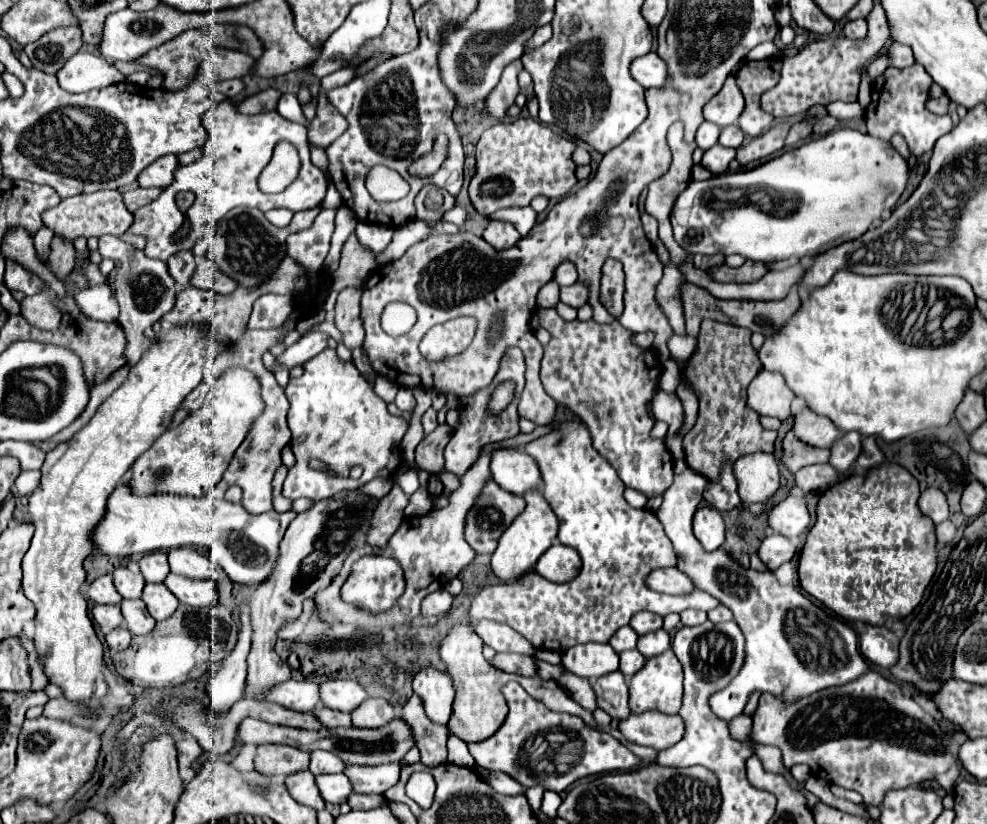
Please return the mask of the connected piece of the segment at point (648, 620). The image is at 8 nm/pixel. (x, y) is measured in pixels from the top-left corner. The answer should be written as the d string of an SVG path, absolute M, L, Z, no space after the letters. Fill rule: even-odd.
M637 612L629 626L641 636L641 634L647 634L647 632L655 632L663 626L663 618L659 614L653 614L653 612Z

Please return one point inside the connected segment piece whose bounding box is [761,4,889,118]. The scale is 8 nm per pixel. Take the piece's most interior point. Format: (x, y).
(828, 70)

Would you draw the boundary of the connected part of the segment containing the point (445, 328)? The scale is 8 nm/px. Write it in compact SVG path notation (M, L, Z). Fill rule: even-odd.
M455 318L445 324L439 324L431 328L421 340L421 354L433 361L460 354L471 344L475 330L475 318Z

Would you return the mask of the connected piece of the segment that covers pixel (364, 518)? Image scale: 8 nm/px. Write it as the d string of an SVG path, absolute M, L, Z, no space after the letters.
M359 490L347 492L343 498L315 502L309 510L297 514L289 524L285 538L281 542L281 554L275 566L275 572L267 582L263 582L251 596L251 652L247 656L249 674L247 674L247 698L265 700L265 692L291 678L291 668L283 662L273 646L277 642L277 632L289 622L299 618L303 602L315 596L319 590L327 588L335 578L335 572L343 566L343 560L351 554L353 548L365 544L365 536L371 530L373 510L379 500L363 494Z

